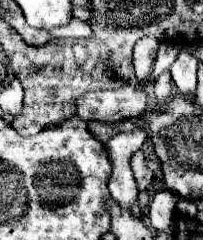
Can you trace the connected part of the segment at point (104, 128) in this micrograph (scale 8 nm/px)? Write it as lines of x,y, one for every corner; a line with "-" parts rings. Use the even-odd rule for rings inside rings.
90,121
88,123
88,131
94,135
94,139
98,139
100,143
108,143
108,139
112,137
112,135
116,135
118,133
118,125
114,125
114,123
98,123
98,121

